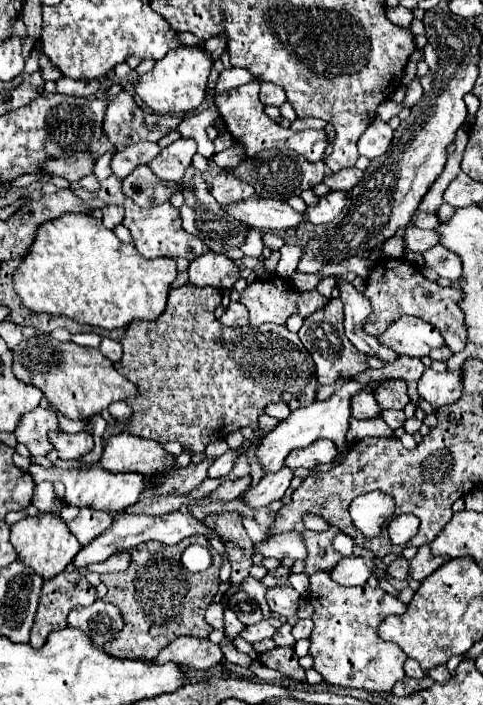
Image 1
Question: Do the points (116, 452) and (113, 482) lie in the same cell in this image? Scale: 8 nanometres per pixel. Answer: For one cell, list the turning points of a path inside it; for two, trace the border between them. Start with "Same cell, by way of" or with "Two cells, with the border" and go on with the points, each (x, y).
Two cells, with the border (99, 465), (103, 469), (106, 469), (111, 473), (135, 472), (146, 476)

